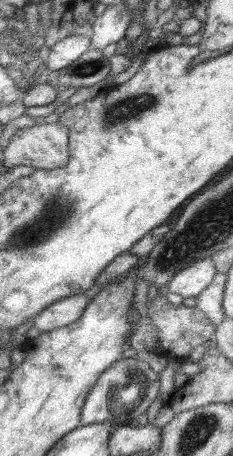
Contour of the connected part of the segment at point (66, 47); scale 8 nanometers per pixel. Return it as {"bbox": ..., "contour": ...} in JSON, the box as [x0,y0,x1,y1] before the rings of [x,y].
{"bbox":[46,34,90,71],"contour":[[[89,34],[84,36],[72,35],[58,41],[50,47],[50,51],[46,55],[46,71],[63,69],[90,48]]]}

